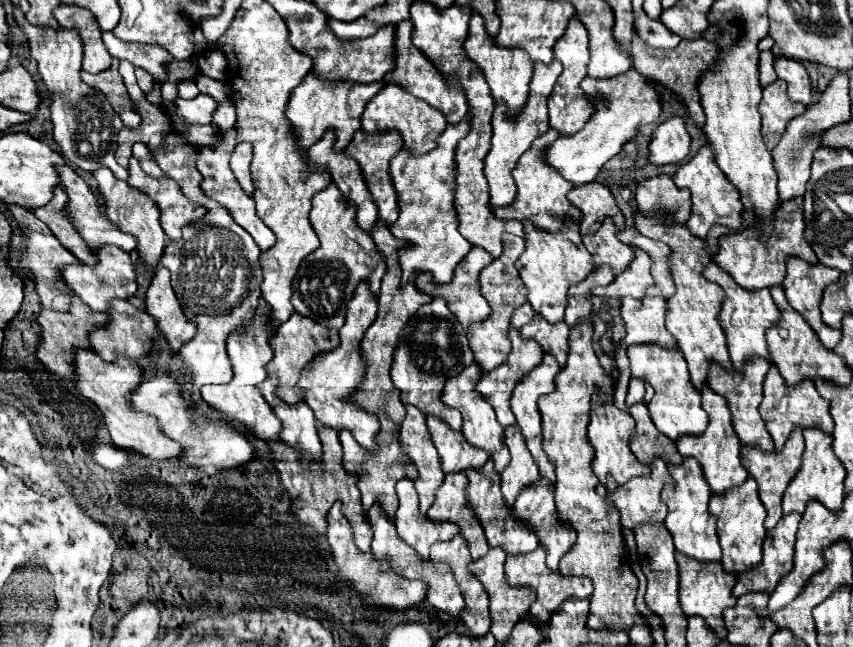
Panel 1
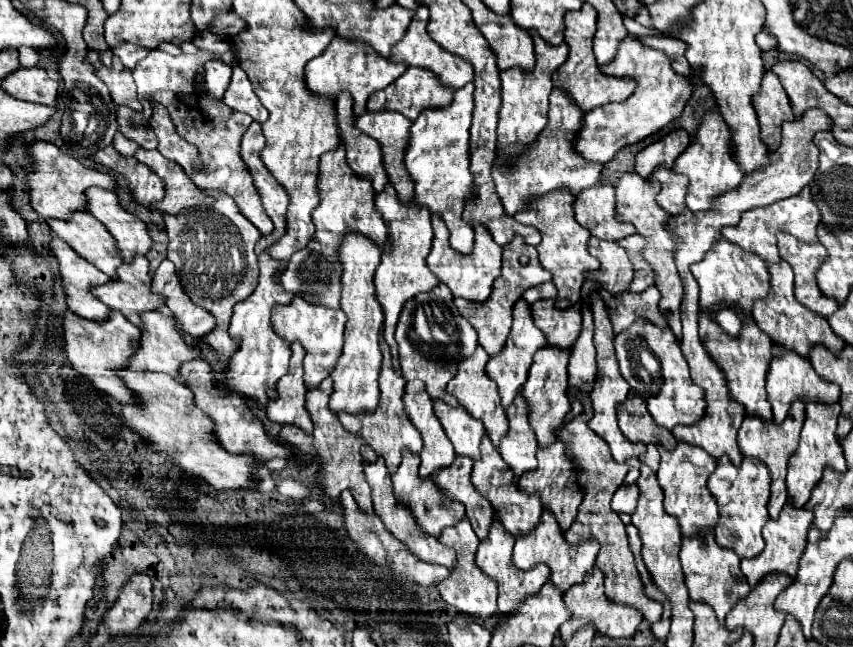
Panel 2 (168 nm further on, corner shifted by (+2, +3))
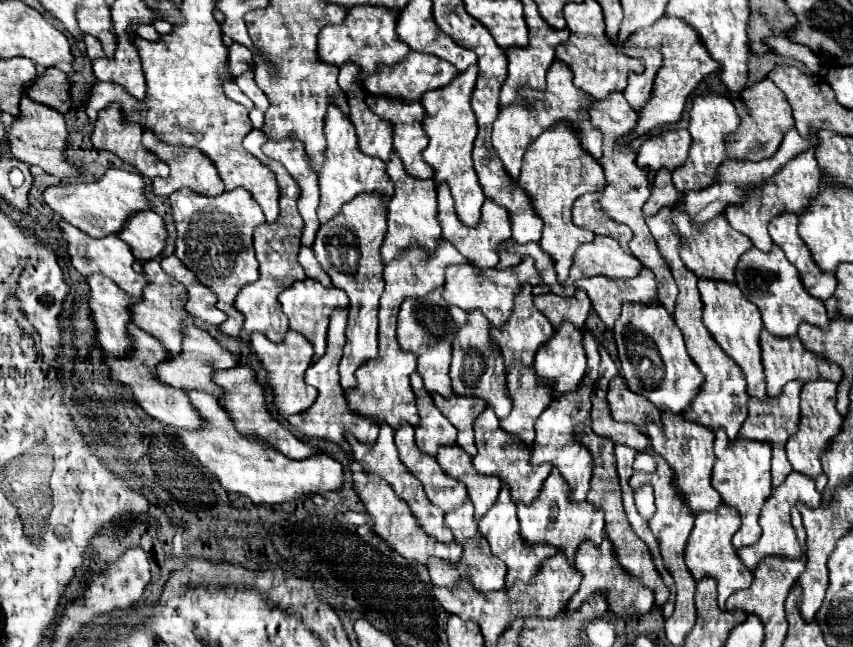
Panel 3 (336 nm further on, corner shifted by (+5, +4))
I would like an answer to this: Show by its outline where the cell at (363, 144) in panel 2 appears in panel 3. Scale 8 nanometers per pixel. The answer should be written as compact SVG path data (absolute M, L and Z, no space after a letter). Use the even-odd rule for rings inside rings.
M352 63L340 67L338 83L348 95L350 119L358 131L360 151L388 161L392 151L392 123L384 123L384 119L374 115L364 103L364 87L356 87L356 67L352 67Z

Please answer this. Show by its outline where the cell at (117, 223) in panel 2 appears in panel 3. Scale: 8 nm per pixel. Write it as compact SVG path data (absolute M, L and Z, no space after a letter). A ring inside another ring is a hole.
M140 211L128 219L124 229L118 233L122 241L126 241L136 257L134 269L142 273L142 267L148 259L160 257L166 247L166 225L164 219L154 211Z

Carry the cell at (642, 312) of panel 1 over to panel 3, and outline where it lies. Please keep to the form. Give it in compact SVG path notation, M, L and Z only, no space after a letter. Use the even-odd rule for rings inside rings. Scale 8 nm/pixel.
M646 267L632 279L604 279L602 275L574 281L574 285L588 293L592 309L608 329L612 329L614 321L620 317L620 305L624 301L652 303L656 299L656 279Z

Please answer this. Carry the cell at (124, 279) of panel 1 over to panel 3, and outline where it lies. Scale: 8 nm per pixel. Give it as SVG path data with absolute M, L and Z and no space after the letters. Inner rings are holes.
M152 259L144 265L144 275L148 279L148 285L144 289L142 301L136 307L132 307L132 319L140 329L148 331L158 341L162 341L164 347L172 355L180 355L184 319L188 317L188 311L184 311L184 299L188 299L188 291L184 291L182 283L176 283L176 279L172 279L168 273L164 273L156 259Z

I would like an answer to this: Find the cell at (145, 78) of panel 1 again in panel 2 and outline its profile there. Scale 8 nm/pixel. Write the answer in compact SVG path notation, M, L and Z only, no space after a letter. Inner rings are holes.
M159 48L151 50L137 64L137 68L133 72L143 110L133 112L131 108L119 106L117 108L117 122L119 122L121 132L129 140L135 140L141 148L146 150L156 149L157 138L155 138L153 130L149 130L149 128L131 128L131 120L145 126L149 116L151 116L151 104L153 102L163 104L169 110L173 124L177 124L179 136L183 136L187 142L195 144L197 150L199 150L203 170L193 176L193 182L201 190L209 190L209 192L211 190L221 190L221 192L229 194L237 202L241 214L247 216L247 220L251 220L251 224L255 224L255 228L259 228L259 232L263 236L269 236L273 232L273 222L265 214L265 210L261 206L261 200L259 200L259 194L253 186L253 180L247 174L247 166L243 164L243 160L239 156L239 140L241 140L243 132L249 128L249 124L253 122L253 118L249 114L241 114L241 112L231 110L221 100L219 102L211 100L205 94L205 90L199 88L199 80L203 80L203 64L211 58L213 58L213 54L203 52L203 50L199 50L193 56L189 56L189 54L171 56L171 54L167 54Z

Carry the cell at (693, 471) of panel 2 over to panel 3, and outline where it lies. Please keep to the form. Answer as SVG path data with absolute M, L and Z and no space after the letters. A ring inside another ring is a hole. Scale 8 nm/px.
M662 411L660 419L662 419L662 427L656 427L652 423L648 423L648 427L646 427L652 447L674 469L676 487L680 489L680 493L682 493L684 501L690 505L690 509L694 513L714 511L720 505L720 495L710 483L712 463L714 463L714 451L712 451L714 431L708 431L706 427L700 427L696 423L688 423L684 419L684 415L672 415L672 411Z

